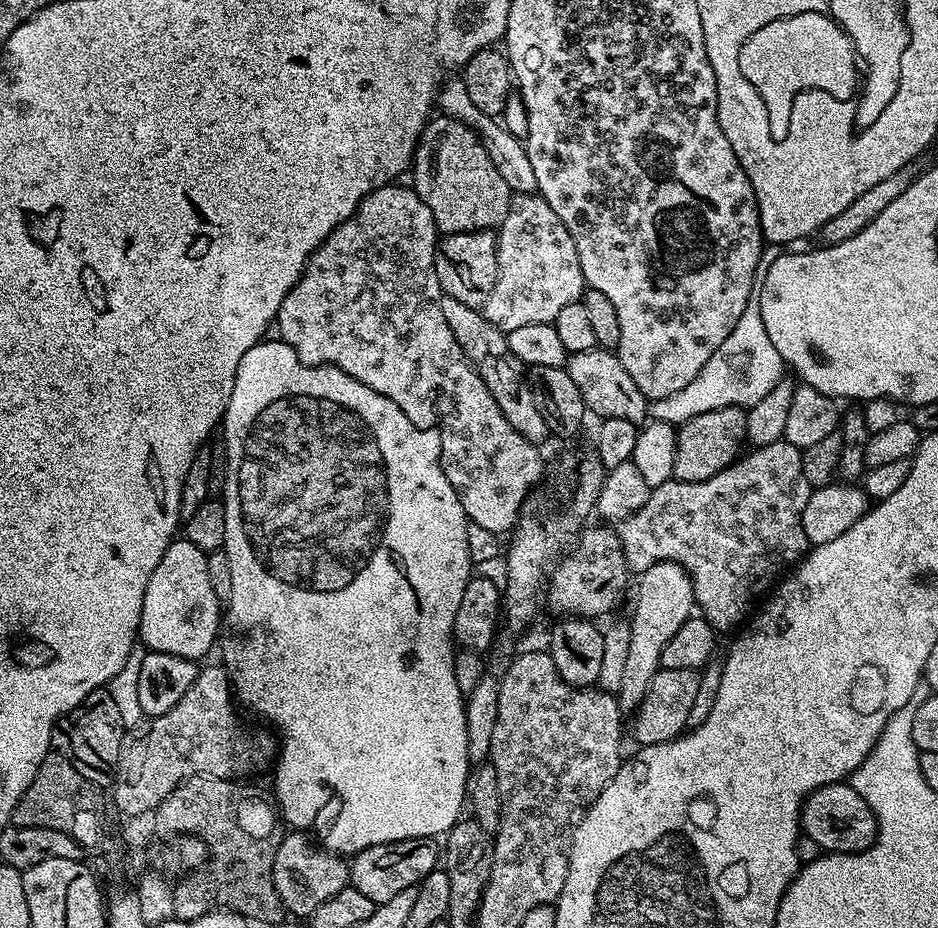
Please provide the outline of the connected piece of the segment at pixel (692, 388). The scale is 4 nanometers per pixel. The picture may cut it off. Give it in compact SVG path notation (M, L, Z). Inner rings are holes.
M753 298L742 310L742 316L738 318L734 330L730 330L730 338L726 338L726 342L722 342L722 346L714 350L710 362L702 366L698 378L694 378L690 386L678 390L678 394L651 401L651 419L665 420L670 425L679 426L710 410L731 408L735 404L754 405L766 398L766 394L770 394L770 390L782 379L785 370L786 365L780 357L780 349L774 346L774 342L770 342L770 334L766 334L759 299Z

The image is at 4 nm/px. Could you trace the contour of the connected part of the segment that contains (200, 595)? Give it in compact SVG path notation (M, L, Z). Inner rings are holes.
M173 539L146 586L138 633L142 644L144 640L143 647L199 661L211 650L219 628L221 631L222 602L214 594L214 586L210 586L207 555L189 540Z

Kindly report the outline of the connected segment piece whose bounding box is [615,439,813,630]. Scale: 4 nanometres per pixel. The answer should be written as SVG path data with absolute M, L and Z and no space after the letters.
M782 439L765 448L752 448L709 480L692 482L673 478L662 482L649 491L646 506L619 521L615 529L624 552L624 564L632 567L636 574L662 562L680 564L692 580L695 607L713 629L732 628L742 623L744 615L746 620L753 611L752 603L764 591L767 593L789 567L788 560L803 557L809 547L800 519L813 488L806 482L806 474L802 474L803 457L802 449Z

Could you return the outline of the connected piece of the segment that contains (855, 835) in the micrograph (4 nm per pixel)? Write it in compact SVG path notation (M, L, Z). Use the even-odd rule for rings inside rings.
M848 782L827 784L808 795L802 805L800 826L803 835L825 853L865 852L876 841L876 816Z

